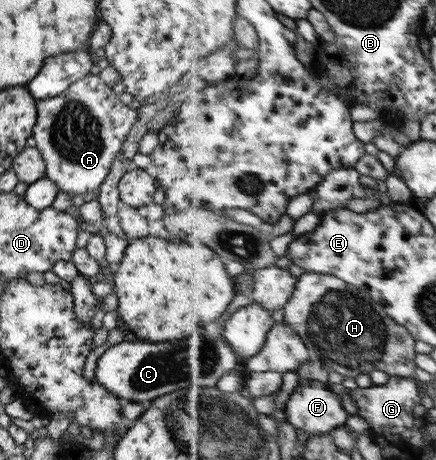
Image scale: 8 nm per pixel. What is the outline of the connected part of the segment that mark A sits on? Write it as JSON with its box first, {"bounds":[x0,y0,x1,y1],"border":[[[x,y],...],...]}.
{"bounds":[32,74,138,196],"border":[[[91,74],[72,83],[61,95],[39,100],[35,105],[37,121],[32,137],[45,162],[45,176],[60,191],[73,196],[98,191],[130,129],[137,123],[138,109],[122,103],[111,86],[99,75]]]}

